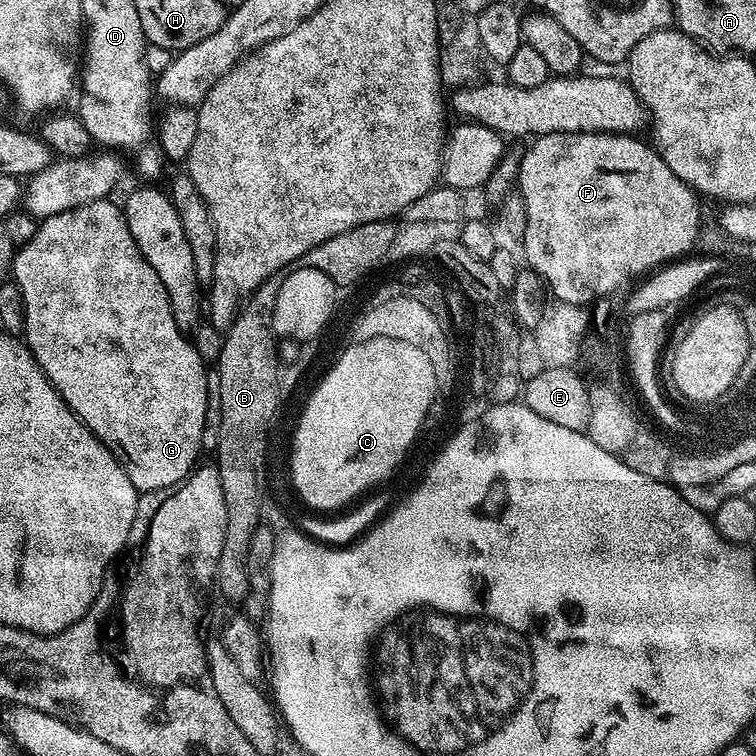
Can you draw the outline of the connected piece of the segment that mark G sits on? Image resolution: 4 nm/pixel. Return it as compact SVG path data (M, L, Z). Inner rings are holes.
M111 199L95 200L77 208L66 210L62 214L43 217L37 223L36 232L24 244L15 249L10 269L11 279L18 286L24 303L24 331L22 339L32 351L38 366L46 374L46 378L54 386L54 390L70 406L70 410L84 423L118 458L124 466L130 482L137 493L156 492L159 488L171 490L180 481L187 478L189 472L197 467L196 459L202 456L200 443L202 430L208 421L208 400L210 393L206 390L206 374L209 369L206 362L198 354L185 329L178 326L174 314L170 310L170 298L166 294L166 286L162 286L162 278L154 274L154 266L142 258L134 238L130 234L130 226L126 226L123 207L119 203L111 204Z

